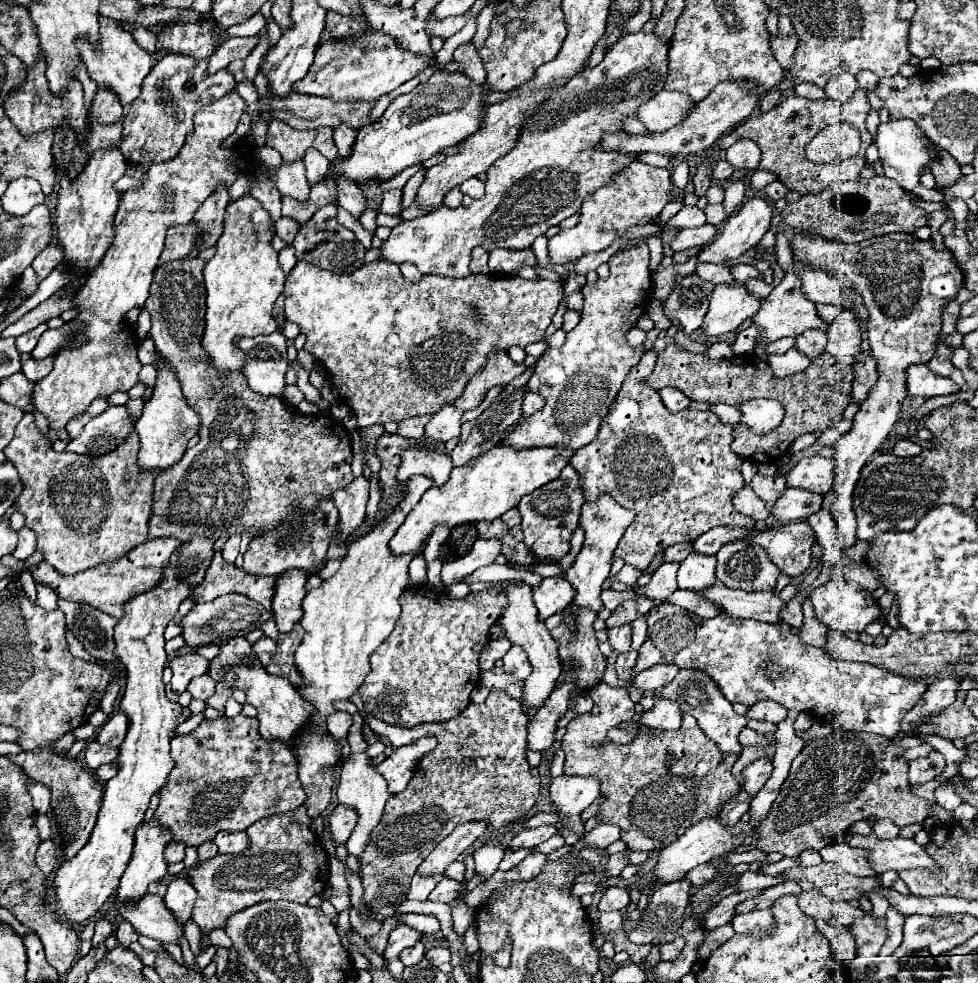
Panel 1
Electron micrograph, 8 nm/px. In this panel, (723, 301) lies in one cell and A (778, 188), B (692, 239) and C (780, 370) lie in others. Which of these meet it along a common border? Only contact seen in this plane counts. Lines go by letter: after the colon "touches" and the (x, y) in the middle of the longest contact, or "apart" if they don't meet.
A: apart
B: apart
C: apart

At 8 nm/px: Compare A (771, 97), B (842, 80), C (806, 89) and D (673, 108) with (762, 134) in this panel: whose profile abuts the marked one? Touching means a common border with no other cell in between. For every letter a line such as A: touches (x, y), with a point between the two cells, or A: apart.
A: touches (774, 106)
B: touches (842, 102)
C: touches (807, 98)
D: apart

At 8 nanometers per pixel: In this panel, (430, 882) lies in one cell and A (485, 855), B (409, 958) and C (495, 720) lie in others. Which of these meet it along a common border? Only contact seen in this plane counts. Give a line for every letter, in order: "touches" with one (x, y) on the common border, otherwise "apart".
A: apart
B: apart
C: touches (410, 886)

